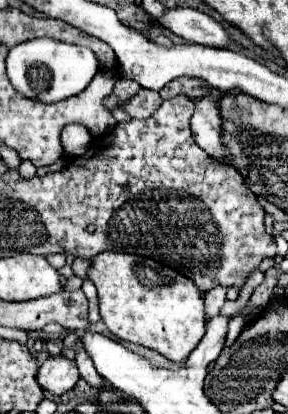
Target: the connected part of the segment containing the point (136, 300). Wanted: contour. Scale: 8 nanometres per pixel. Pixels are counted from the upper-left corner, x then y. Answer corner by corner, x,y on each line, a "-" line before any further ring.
101,252
91,260
89,280
97,286
101,318
121,340
157,350
173,362
183,362
205,334
203,292
179,272
151,258
123,252

